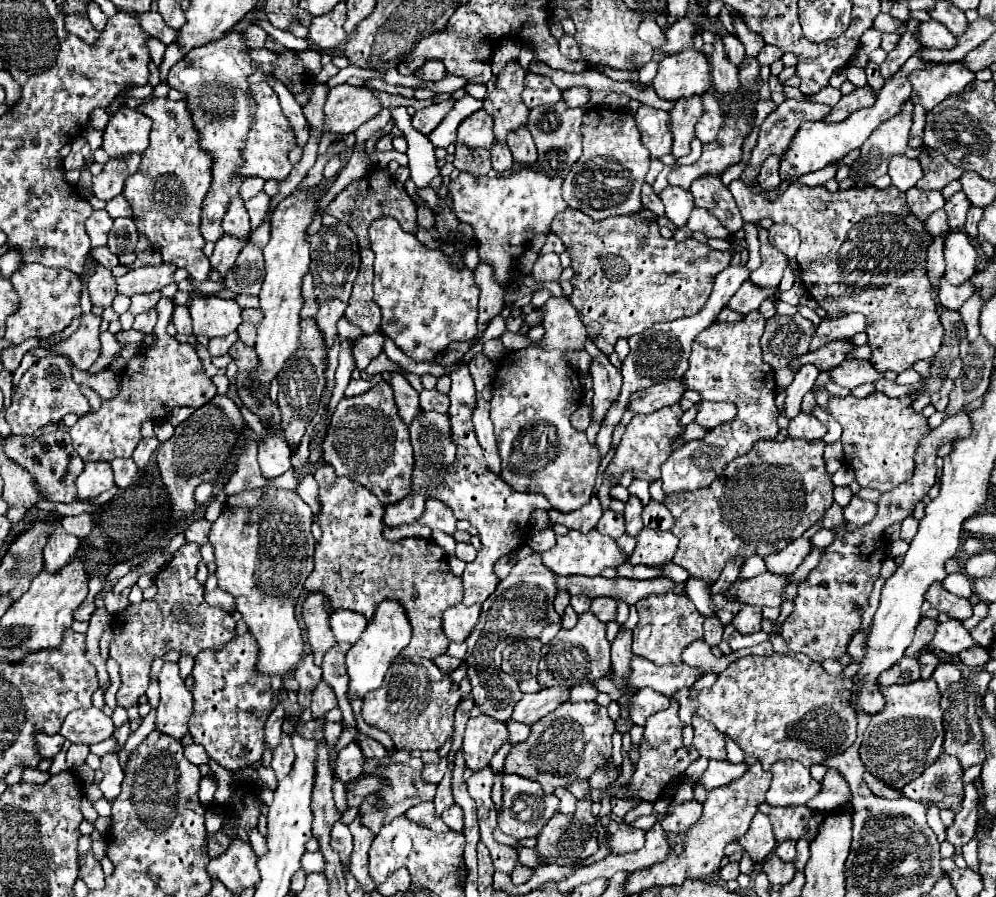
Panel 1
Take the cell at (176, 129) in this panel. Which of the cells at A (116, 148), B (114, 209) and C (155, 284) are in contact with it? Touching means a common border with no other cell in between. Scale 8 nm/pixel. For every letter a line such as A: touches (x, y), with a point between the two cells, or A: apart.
A: touches (150, 128)
B: touches (128, 204)
C: touches (169, 264)

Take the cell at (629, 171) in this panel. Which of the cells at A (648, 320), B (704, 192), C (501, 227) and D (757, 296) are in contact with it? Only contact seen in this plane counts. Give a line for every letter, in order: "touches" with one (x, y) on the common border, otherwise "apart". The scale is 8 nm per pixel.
A: touches (602, 219)
B: apart
C: touches (562, 194)
D: apart

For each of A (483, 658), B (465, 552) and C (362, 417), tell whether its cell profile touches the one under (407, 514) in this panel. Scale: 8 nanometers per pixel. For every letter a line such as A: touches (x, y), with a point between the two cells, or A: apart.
A: apart
B: apart
C: touches (397, 501)

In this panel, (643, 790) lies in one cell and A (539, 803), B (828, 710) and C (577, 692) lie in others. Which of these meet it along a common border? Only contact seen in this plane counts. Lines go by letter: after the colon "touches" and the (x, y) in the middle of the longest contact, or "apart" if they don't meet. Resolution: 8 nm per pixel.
A: apart
B: touches (678, 710)
C: apart

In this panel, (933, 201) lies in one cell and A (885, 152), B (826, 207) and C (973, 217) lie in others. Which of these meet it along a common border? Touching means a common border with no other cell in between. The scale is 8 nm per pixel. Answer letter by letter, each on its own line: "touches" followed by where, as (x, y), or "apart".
A: apart
B: touches (910, 209)
C: apart

